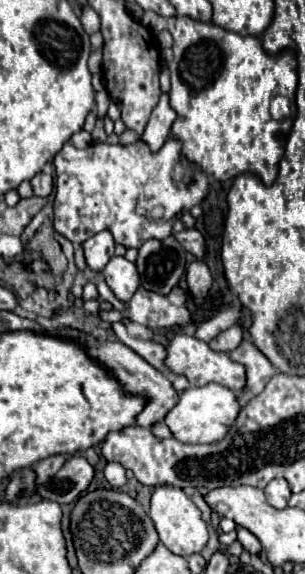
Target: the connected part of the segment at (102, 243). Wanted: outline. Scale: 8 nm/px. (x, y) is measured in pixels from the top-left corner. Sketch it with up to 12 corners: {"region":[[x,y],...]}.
{"region":[[109,232],[83,242],[85,262],[101,272],[113,258],[115,244]]}

